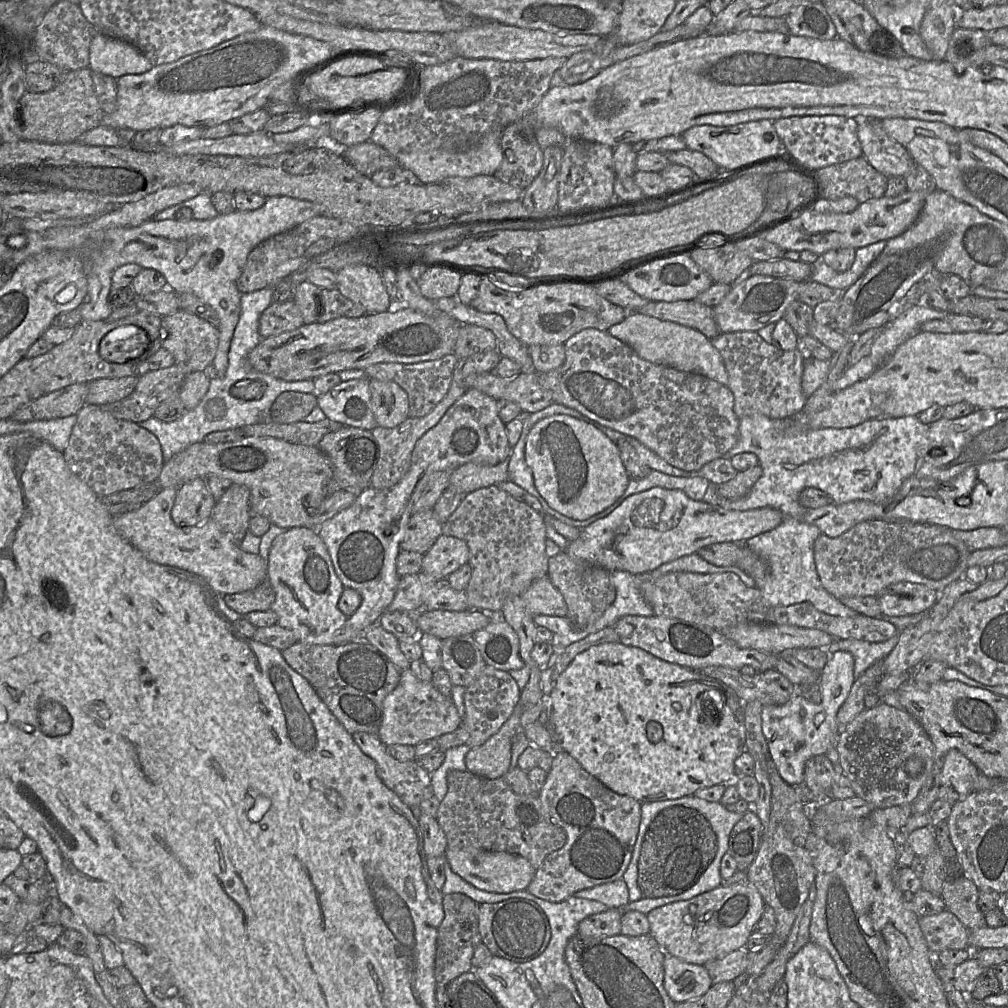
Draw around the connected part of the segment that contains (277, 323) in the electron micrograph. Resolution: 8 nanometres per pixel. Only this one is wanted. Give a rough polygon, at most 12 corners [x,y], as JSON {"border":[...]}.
{"border":[[294,299],[272,302],[259,319],[263,339],[304,325]]}

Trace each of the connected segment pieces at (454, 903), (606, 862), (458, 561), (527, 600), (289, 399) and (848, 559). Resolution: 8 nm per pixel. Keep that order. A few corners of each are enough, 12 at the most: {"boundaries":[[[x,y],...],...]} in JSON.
{"boundaries":[[[443,895],[434,977],[448,985],[473,969],[479,905]],[[564,751],[538,798],[565,831],[526,889],[549,902],[622,879],[640,802]],[[442,534],[423,554],[421,571],[445,582],[468,563],[465,541]],[[547,575],[521,597],[532,616],[566,617],[564,597]],[[283,392],[271,406],[276,424],[304,421],[313,393]],[[867,520],[820,534],[837,599],[908,581],[940,592],[971,551],[951,528]]]}

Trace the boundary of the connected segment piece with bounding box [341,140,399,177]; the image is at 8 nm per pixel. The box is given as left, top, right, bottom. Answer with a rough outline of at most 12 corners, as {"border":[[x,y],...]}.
{"border":[[371,140],[341,149],[343,157],[369,177],[399,164]]}

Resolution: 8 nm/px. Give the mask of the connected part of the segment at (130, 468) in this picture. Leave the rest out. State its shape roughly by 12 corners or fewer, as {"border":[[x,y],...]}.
{"border":[[85,404],[64,459],[98,496],[157,482],[155,435]]}

